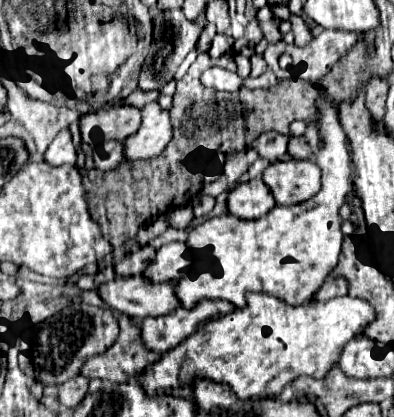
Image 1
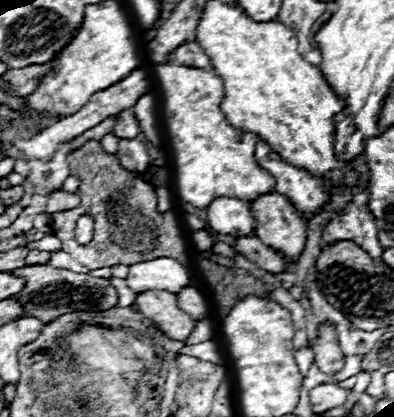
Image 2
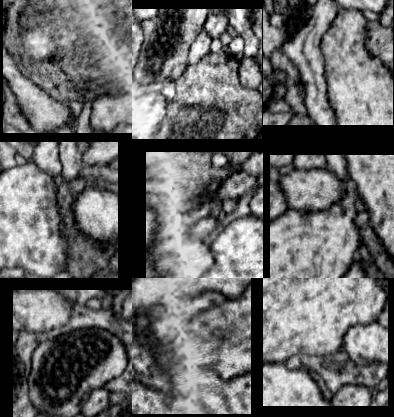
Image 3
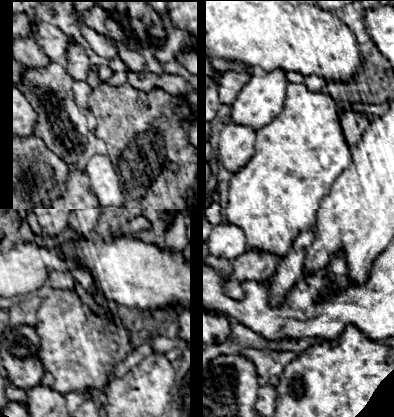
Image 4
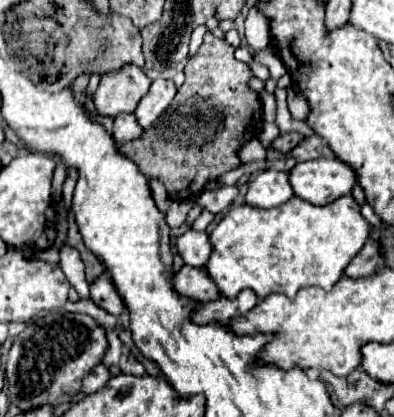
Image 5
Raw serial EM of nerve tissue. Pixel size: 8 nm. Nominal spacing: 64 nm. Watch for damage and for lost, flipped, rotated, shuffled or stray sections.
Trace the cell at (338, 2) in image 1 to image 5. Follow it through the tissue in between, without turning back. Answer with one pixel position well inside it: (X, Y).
(384, 15)

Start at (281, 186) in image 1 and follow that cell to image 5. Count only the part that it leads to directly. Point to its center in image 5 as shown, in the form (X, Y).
(319, 182)

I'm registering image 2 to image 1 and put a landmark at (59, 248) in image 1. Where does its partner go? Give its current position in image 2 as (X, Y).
(266, 328)

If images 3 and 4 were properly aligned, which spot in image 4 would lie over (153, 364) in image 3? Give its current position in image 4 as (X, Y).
(297, 332)

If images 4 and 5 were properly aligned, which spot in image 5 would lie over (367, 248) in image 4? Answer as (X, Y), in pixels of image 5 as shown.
(271, 361)

